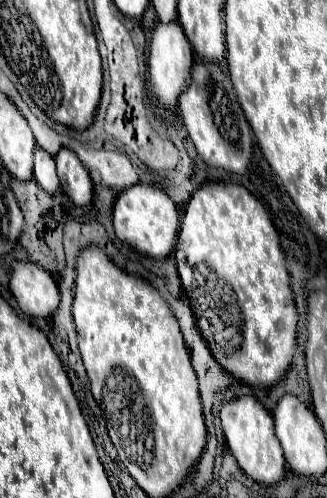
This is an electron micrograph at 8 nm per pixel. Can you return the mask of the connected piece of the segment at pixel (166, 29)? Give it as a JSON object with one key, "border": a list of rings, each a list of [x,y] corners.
{"border":[[[179,21],[157,23],[153,27],[153,35],[149,43],[149,85],[153,97],[171,109],[177,107],[177,99],[189,81],[191,65],[193,65],[193,49]]]}

